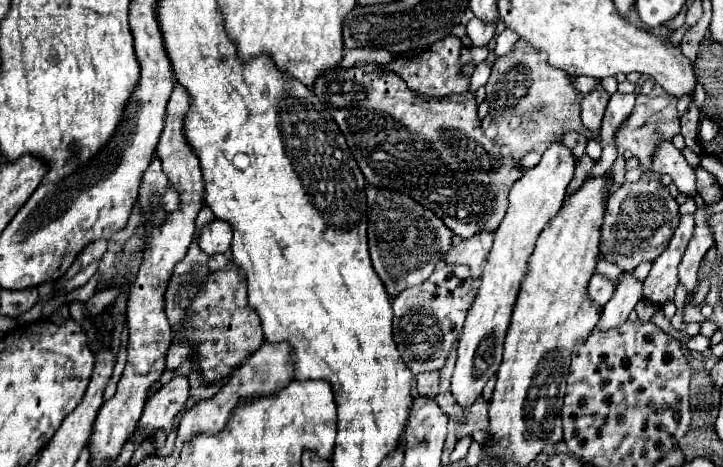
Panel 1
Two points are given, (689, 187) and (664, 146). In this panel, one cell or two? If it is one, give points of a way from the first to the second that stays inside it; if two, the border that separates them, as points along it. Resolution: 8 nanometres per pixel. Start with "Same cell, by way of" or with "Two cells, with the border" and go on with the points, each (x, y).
Same cell, by way of (674, 171)

